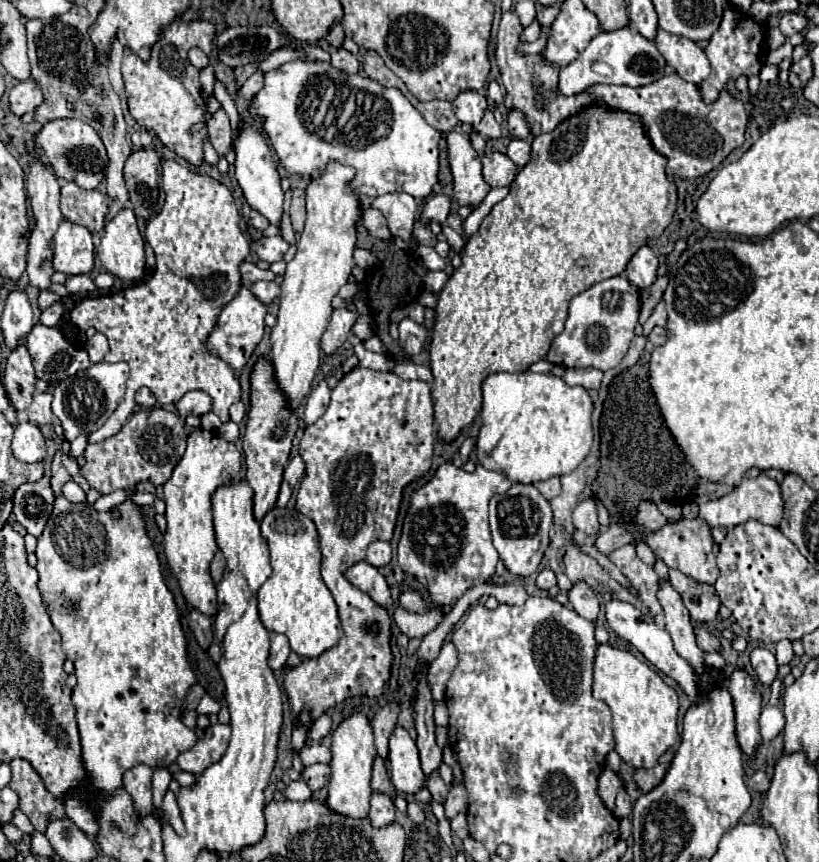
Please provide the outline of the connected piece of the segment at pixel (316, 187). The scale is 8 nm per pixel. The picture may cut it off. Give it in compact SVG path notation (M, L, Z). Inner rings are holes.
M330 162L326 172L318 180L312 180L306 188L306 210L308 210L306 226L298 240L298 252L292 258L292 262L288 262L286 266L282 292L280 292L280 310L276 316L278 322L270 332L270 346L272 346L270 360L274 366L274 380L280 392L286 396L290 410L298 410L298 406L312 388L312 380L320 366L320 338L326 332L332 314L330 302L338 294L338 290L348 282L350 272L354 268L352 252L356 246L356 220L360 218L360 202L356 192L346 184L352 178L354 178L354 168Z

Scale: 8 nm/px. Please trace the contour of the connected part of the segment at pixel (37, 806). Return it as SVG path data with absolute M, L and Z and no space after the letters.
M16 758L10 762L12 780L10 788L20 798L20 810L30 818L32 826L38 832L46 832L46 816L64 816L64 808L58 798L54 798L38 772L30 766L28 760Z

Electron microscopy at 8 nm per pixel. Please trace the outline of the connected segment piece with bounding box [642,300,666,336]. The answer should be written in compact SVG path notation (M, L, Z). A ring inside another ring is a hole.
M660 300L652 312L652 316L644 322L644 336L648 336L648 332L656 326L656 324L664 324L666 322L666 308L664 308L664 300Z

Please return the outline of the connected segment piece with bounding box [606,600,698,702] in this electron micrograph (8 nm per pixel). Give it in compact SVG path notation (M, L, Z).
M610 600L606 602L606 620L608 620L608 626L622 638L626 638L632 646L636 646L648 662L652 662L660 672L664 672L666 676L670 676L672 680L676 680L684 694L696 702L698 700L698 686L696 686L696 674L692 670L692 666L678 656L678 652L674 650L672 646L672 638L668 632L664 632L662 628L656 626L656 622L650 618L650 616L644 616L638 608L634 608L632 604L628 602L620 602L620 600Z

